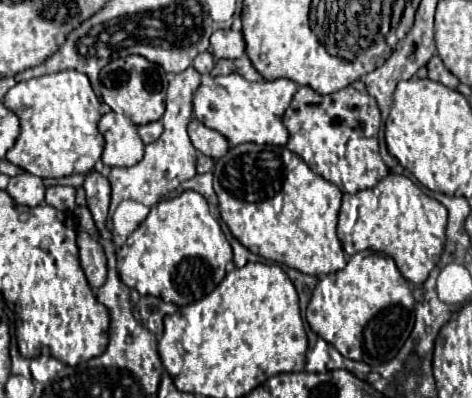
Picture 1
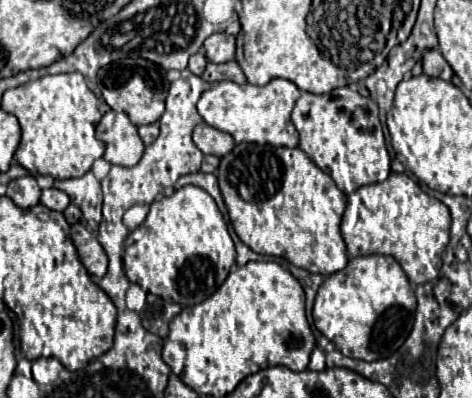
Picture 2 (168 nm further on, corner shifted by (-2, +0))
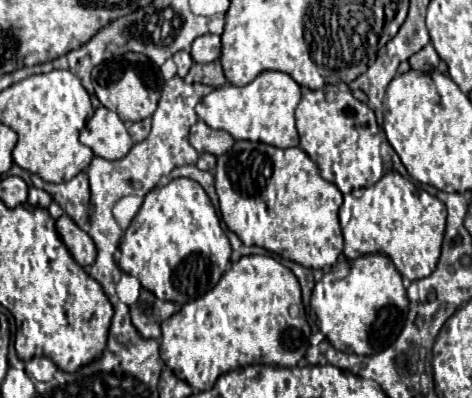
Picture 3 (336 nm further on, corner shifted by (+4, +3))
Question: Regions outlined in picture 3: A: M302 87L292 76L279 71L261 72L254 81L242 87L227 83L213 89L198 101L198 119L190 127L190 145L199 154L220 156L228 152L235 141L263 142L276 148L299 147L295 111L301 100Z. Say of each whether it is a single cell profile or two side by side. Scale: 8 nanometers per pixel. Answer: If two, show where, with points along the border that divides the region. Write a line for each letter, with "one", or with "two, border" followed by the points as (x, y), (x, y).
A: two, border (199, 119), (212, 128), (224, 129), (234, 141)

